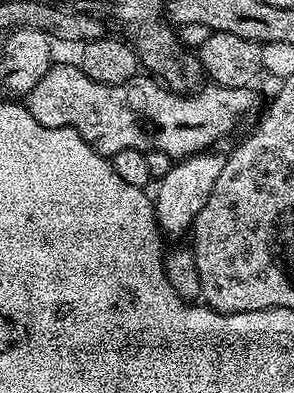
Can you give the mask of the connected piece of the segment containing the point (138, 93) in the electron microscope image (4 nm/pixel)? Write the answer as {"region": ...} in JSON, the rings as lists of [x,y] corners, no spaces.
{"region":[[[54,63],[39,78],[39,82],[24,97],[23,103],[29,113],[48,128],[73,128],[82,136],[96,152],[102,156],[112,157],[119,150],[139,150],[143,153],[162,151],[174,161],[184,160],[197,152],[212,149],[216,140],[229,136],[237,128],[237,123],[257,104],[257,96],[252,87],[218,88],[205,86],[195,92],[182,94],[165,87],[162,81],[149,74],[138,74],[119,86],[107,86],[103,82],[95,82],[83,74],[76,63]]]}

